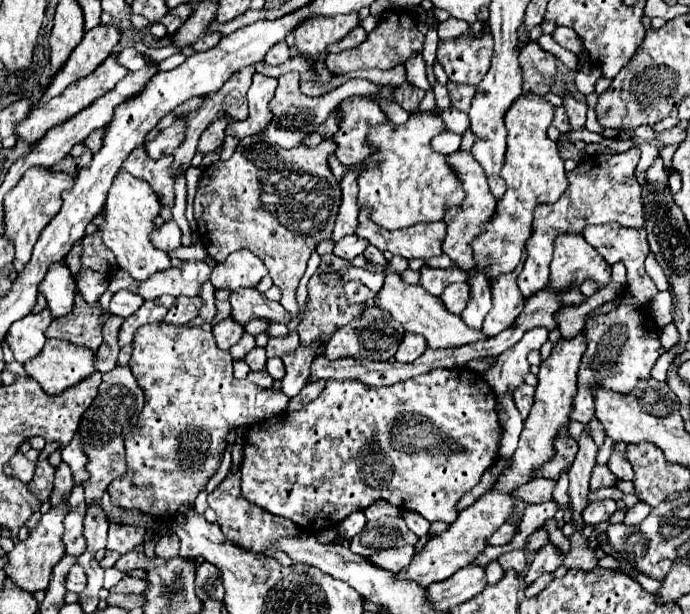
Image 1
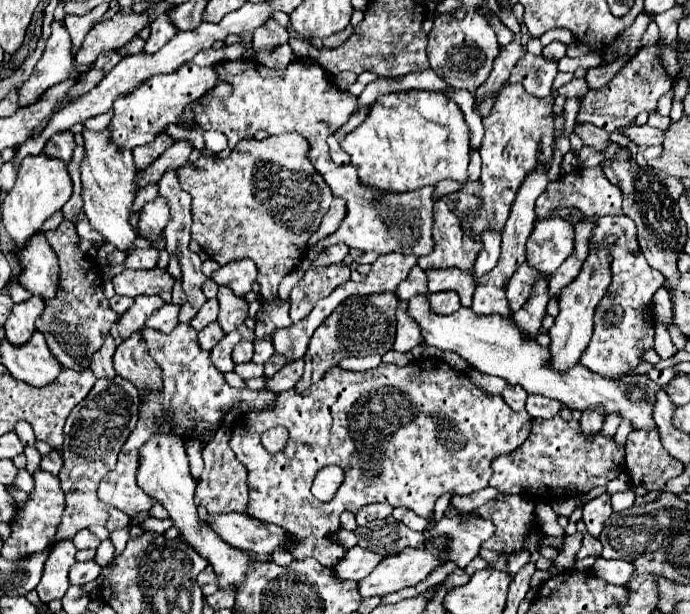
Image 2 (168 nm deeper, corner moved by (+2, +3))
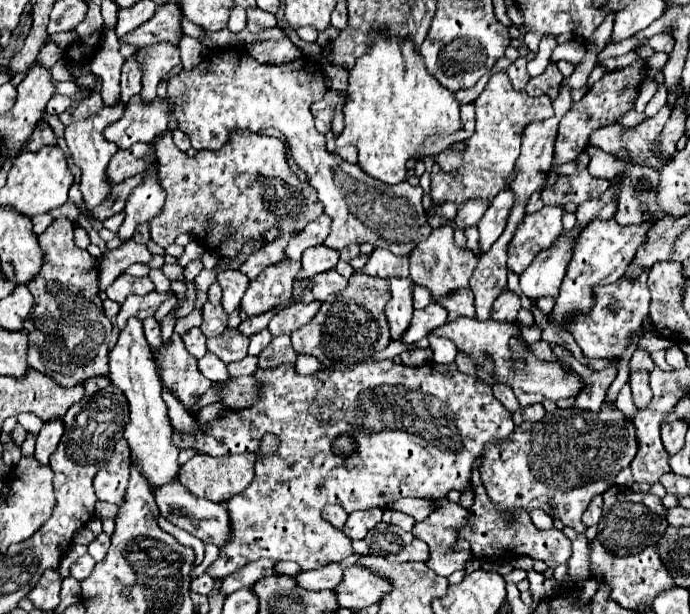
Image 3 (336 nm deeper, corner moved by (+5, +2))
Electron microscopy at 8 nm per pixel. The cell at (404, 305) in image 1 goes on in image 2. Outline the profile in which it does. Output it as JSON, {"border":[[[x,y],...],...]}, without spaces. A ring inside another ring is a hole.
{"border":[[[416,294],[408,300],[408,316],[418,322],[418,326],[422,328],[422,338],[428,346],[458,352],[476,370],[500,376],[510,384],[522,384],[528,394],[542,394],[560,400],[562,404],[568,404],[568,408],[576,410],[604,408],[604,416],[620,414],[620,418],[632,422],[634,430],[656,428],[656,422],[652,422],[652,408],[656,404],[656,392],[660,390],[660,386],[646,374],[628,374],[620,380],[610,380],[580,364],[566,372],[550,370],[546,366],[550,356],[548,348],[540,348],[536,340],[524,338],[512,318],[496,314],[478,318],[470,308],[460,308],[454,314],[440,316],[430,310],[428,294]]]}

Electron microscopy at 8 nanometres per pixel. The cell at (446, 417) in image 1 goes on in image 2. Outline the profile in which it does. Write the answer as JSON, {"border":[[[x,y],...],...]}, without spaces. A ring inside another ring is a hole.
{"border":[[[426,358],[404,368],[380,364],[368,372],[332,368],[320,382],[300,394],[296,394],[296,390],[282,392],[272,410],[246,412],[236,418],[230,444],[236,458],[248,468],[248,514],[292,534],[286,548],[296,560],[316,558],[322,566],[334,568],[344,558],[346,548],[336,544],[330,534],[340,528],[338,518],[344,510],[358,512],[366,504],[386,502],[394,508],[410,508],[418,516],[432,520],[434,504],[442,494],[464,496],[486,488],[492,476],[492,460],[516,450],[528,438],[530,428],[532,418],[528,418],[528,412],[514,412],[504,404],[502,396],[484,394],[466,372],[450,368],[444,360]],[[274,426],[288,430],[288,442],[284,450],[276,454],[268,452],[260,442],[260,436]],[[328,464],[336,464],[344,470],[344,482],[330,502],[320,502],[312,496],[310,488],[314,476]]]}

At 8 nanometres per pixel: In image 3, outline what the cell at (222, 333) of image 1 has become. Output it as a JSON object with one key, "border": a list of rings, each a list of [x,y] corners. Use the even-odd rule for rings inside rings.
{"border":[[[199,327],[191,329],[191,331],[185,333],[181,339],[183,339],[183,343],[185,343],[185,349],[187,349],[195,359],[201,359],[201,357],[207,353],[207,349],[205,349],[205,335],[201,333]]]}

